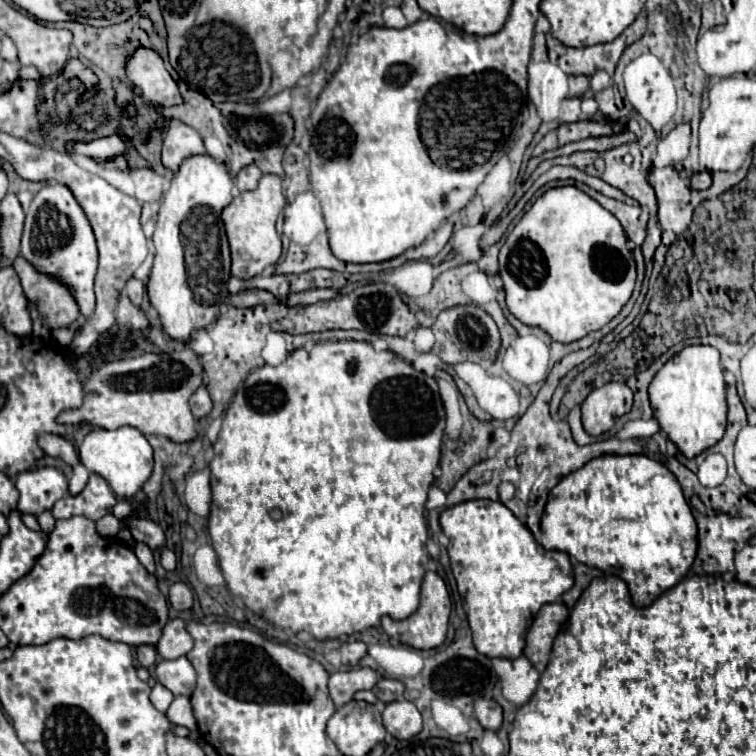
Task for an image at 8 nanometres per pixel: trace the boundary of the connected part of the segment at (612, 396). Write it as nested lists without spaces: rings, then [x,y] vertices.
[[[609,382],[595,388],[581,404],[583,428],[591,436],[609,432],[619,416],[631,410],[633,392],[623,382]]]

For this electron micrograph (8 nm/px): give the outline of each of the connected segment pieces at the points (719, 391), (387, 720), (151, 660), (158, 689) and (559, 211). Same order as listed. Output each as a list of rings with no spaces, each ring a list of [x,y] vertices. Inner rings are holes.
[[[703,344],[685,346],[655,374],[655,380],[649,384],[653,418],[687,458],[699,456],[723,438],[727,424],[725,390],[727,384],[719,364],[719,352],[713,346]]]
[[[397,700],[385,706],[383,724],[397,740],[409,740],[421,732],[421,712],[409,700]]]
[[[141,644],[141,646],[137,646],[137,660],[141,662],[141,666],[145,666],[145,668],[149,668],[149,666],[153,666],[155,664],[155,656],[157,656],[157,652],[155,652],[155,646],[149,646],[149,644]]]
[[[155,684],[155,688],[151,690],[151,702],[153,702],[153,706],[157,708],[157,710],[161,710],[161,712],[167,712],[167,708],[171,706],[171,702],[173,702],[173,694],[163,686],[163,684]]]
[[[575,186],[551,188],[523,214],[499,252],[499,276],[503,280],[509,312],[527,326],[545,330],[553,340],[569,344],[611,322],[633,294],[635,260],[625,246],[627,238],[619,220],[599,202]]]

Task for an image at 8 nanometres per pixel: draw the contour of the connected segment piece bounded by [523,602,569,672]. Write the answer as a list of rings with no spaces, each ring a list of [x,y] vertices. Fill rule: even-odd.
[[[553,602],[553,604],[545,604],[527,636],[525,636],[525,650],[523,654],[529,658],[529,662],[539,670],[543,672],[547,662],[549,662],[549,652],[551,652],[551,646],[553,646],[553,640],[559,632],[559,628],[567,622],[567,616],[569,616],[569,610],[565,608],[563,602]]]

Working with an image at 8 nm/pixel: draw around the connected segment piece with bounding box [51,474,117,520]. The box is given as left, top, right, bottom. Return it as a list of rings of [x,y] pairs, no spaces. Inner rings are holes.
[[[89,474],[87,486],[77,496],[65,494],[61,500],[57,500],[51,508],[51,514],[55,518],[87,516],[89,520],[99,520],[101,516],[109,514],[115,504],[117,498],[105,478],[101,478],[99,474]]]

